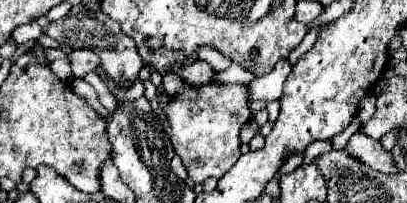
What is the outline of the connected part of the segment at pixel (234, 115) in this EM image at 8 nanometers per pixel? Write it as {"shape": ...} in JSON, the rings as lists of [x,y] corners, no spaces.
{"shape":[[[186,85],[164,111],[172,127],[174,151],[182,157],[194,183],[202,183],[208,177],[222,177],[242,155],[238,133],[250,119],[246,85]]]}

